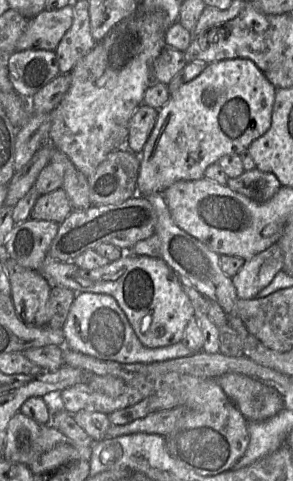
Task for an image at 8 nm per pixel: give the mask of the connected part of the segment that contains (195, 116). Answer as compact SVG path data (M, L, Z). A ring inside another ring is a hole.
M233 58L208 63L194 79L172 92L169 100L158 110L156 123L139 154L137 194L148 196L162 193L181 180L198 180L205 170L221 157L242 154L250 144L270 128L277 88L250 59Z

